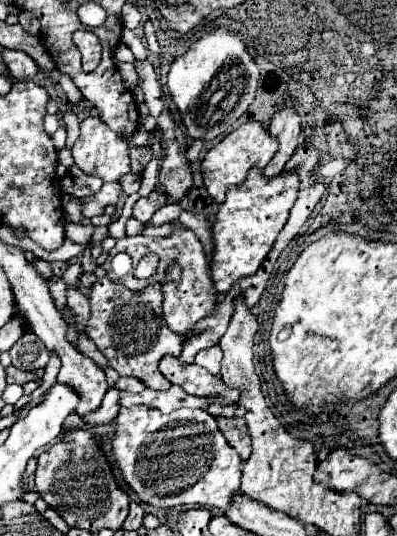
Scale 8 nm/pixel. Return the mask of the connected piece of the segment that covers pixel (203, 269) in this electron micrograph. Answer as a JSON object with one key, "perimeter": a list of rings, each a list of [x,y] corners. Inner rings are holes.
{"perimeter":[[[175,227],[175,233],[169,235],[169,237],[145,237],[145,235],[135,235],[135,237],[125,237],[121,241],[117,241],[117,245],[111,249],[111,257],[115,257],[117,253],[127,253],[131,255],[131,259],[137,263],[143,255],[147,253],[157,253],[161,257],[159,261],[159,269],[157,273],[147,279],[147,281],[139,281],[133,277],[133,273],[127,273],[123,277],[117,277],[119,283],[123,283],[125,287],[129,287],[131,291],[141,291],[145,285],[149,283],[161,283],[165,285],[163,289],[163,295],[165,295],[165,301],[163,301],[163,317],[169,325],[171,331],[183,335],[187,329],[191,329],[199,319],[211,315],[211,311],[215,309],[215,303],[217,303],[217,295],[215,295],[215,289],[213,289],[213,281],[209,277],[209,263],[207,263],[207,257],[205,257],[205,251],[203,251],[203,245],[201,241],[195,237],[193,231],[187,231],[183,227]],[[171,263],[177,263],[181,267],[181,281],[167,281],[165,273],[167,273],[167,267]]]}

